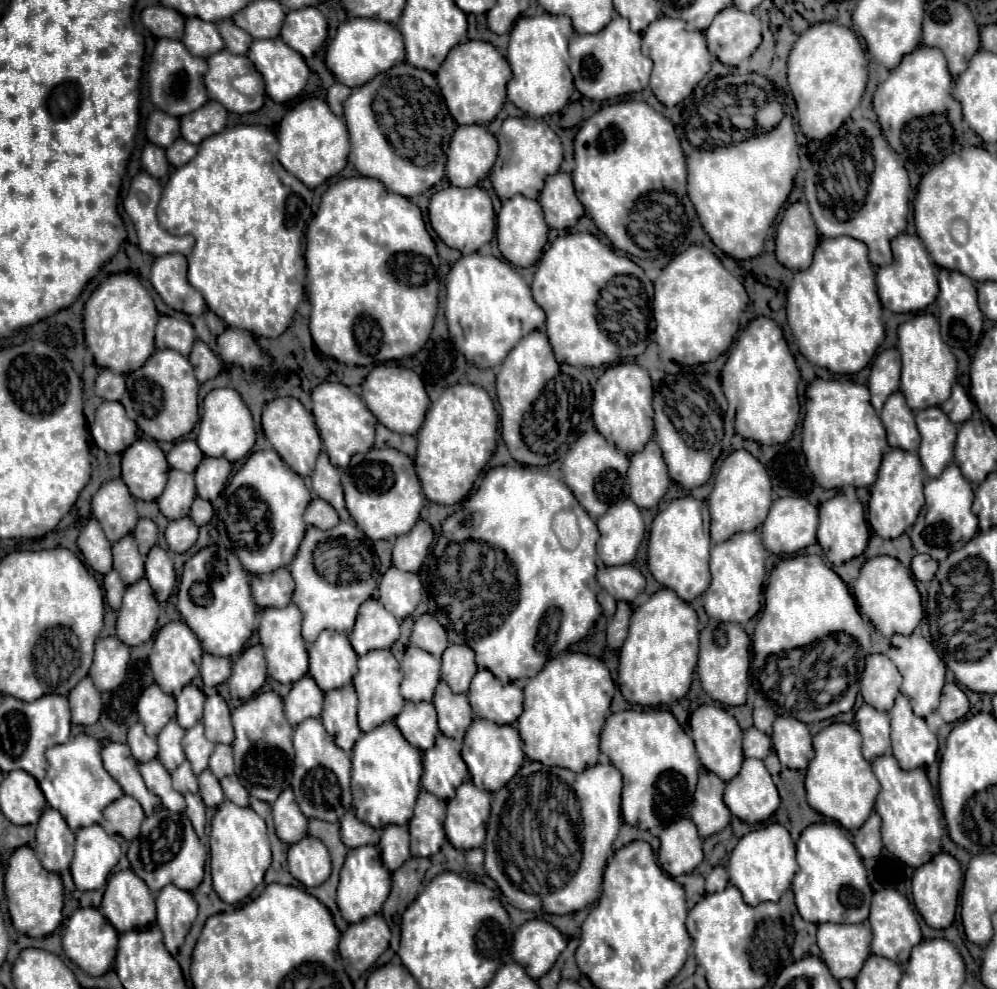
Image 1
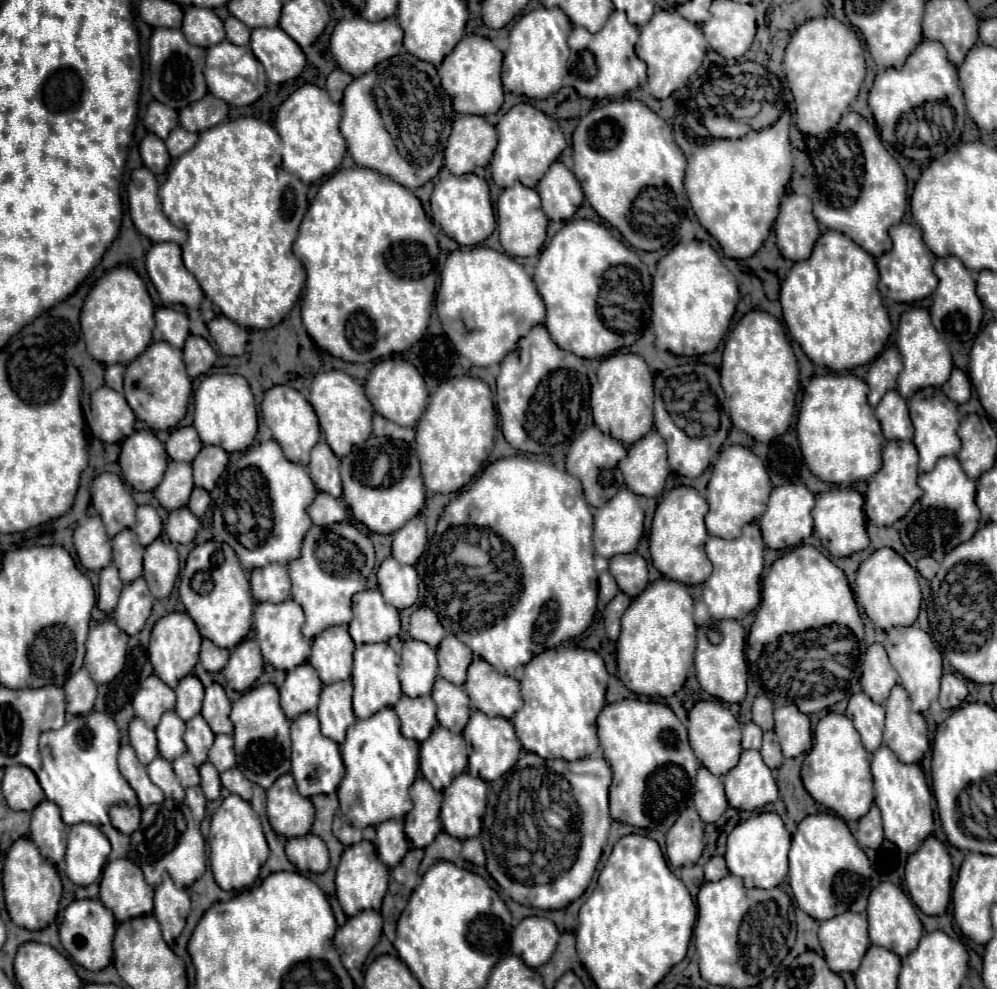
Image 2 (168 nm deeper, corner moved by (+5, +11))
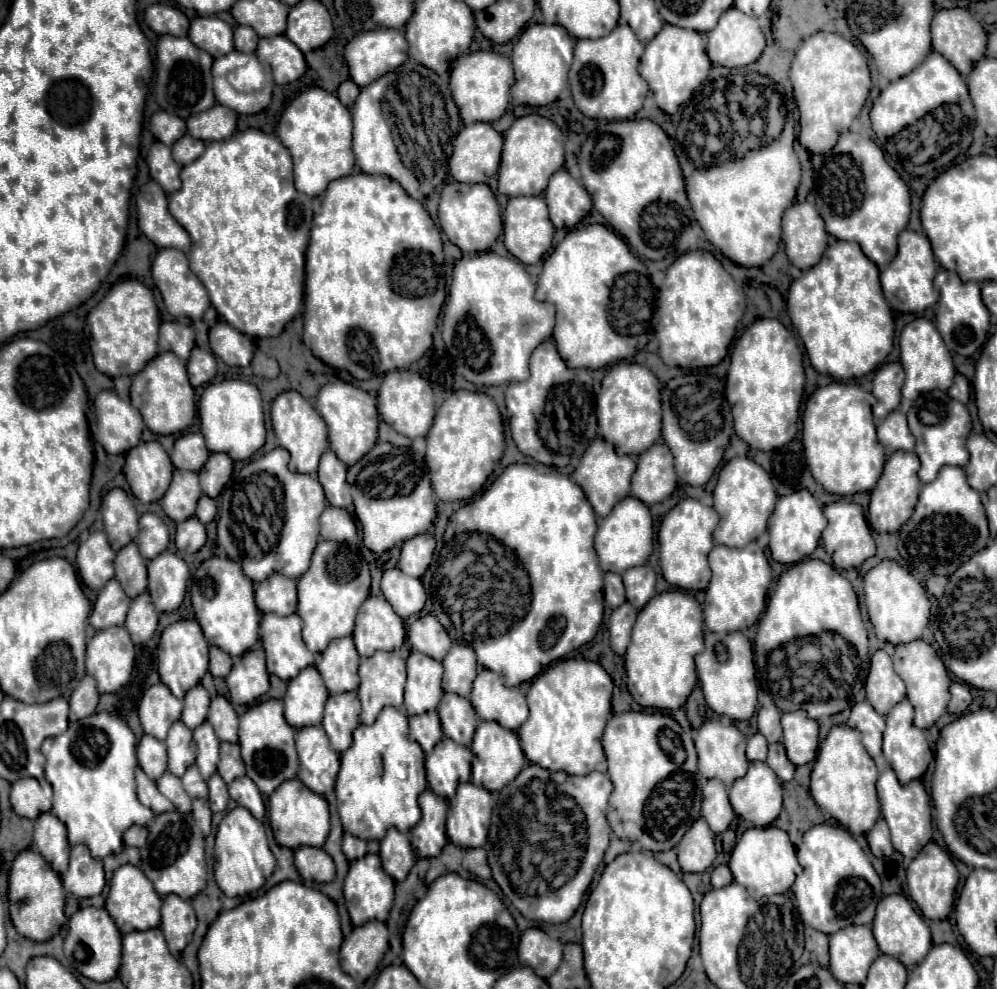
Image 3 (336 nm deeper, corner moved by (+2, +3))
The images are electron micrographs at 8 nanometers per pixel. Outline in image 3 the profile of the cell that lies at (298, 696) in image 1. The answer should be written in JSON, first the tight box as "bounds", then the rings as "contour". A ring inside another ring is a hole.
{"bounds":[284,667,328,729],"contour":[[[306,667],[296,679],[288,681],[284,695],[284,717],[296,729],[320,725],[326,699],[328,689],[324,687],[322,675],[316,667]]]}

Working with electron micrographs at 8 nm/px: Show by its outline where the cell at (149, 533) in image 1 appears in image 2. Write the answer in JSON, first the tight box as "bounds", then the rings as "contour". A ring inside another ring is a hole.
{"bounds":[135,505,161,545],"contour":[[[139,505],[137,507],[137,525],[135,533],[139,537],[141,545],[153,543],[161,533],[161,517],[151,505]]]}

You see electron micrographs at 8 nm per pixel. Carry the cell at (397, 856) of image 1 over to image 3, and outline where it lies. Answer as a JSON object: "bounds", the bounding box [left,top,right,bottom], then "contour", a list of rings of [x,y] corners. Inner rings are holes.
{"bounds":[380,827,416,881],"contour":[[[394,827],[388,829],[386,837],[380,841],[380,859],[388,875],[392,875],[396,881],[404,881],[408,871],[416,863],[410,837],[406,833],[396,831]]]}

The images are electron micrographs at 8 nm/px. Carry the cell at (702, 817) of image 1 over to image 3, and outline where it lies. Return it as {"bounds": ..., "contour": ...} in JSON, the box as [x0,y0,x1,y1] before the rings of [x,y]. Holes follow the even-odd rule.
{"bounds":[702,779,734,833],"contour":[[[710,779],[704,785],[704,799],[702,799],[702,817],[706,819],[706,823],[712,827],[714,833],[724,833],[730,827],[730,821],[734,819],[734,811],[730,807],[728,801],[728,791],[726,787],[716,781]]]}

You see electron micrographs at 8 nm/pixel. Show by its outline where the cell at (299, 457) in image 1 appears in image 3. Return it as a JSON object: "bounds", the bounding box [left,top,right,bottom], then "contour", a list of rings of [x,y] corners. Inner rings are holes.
{"bounds":[270,391,328,473],"contour":[[[298,391],[280,393],[272,401],[270,417],[272,417],[272,427],[280,447],[288,449],[292,455],[290,469],[296,473],[316,473],[318,461],[322,453],[328,449],[328,429],[326,429],[326,423],[320,419],[318,411],[310,405],[310,401],[300,397]]]}

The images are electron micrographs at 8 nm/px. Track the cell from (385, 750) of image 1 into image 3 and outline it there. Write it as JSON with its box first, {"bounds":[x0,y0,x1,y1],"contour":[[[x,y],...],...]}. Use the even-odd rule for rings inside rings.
{"bounds":[336,707,426,841],"contour":[[[384,707],[374,725],[358,725],[354,741],[340,755],[340,761],[342,767],[336,779],[336,799],[346,833],[364,841],[380,841],[390,827],[408,833],[420,821],[418,795],[426,789],[424,751],[408,737],[406,713],[394,707]]]}

